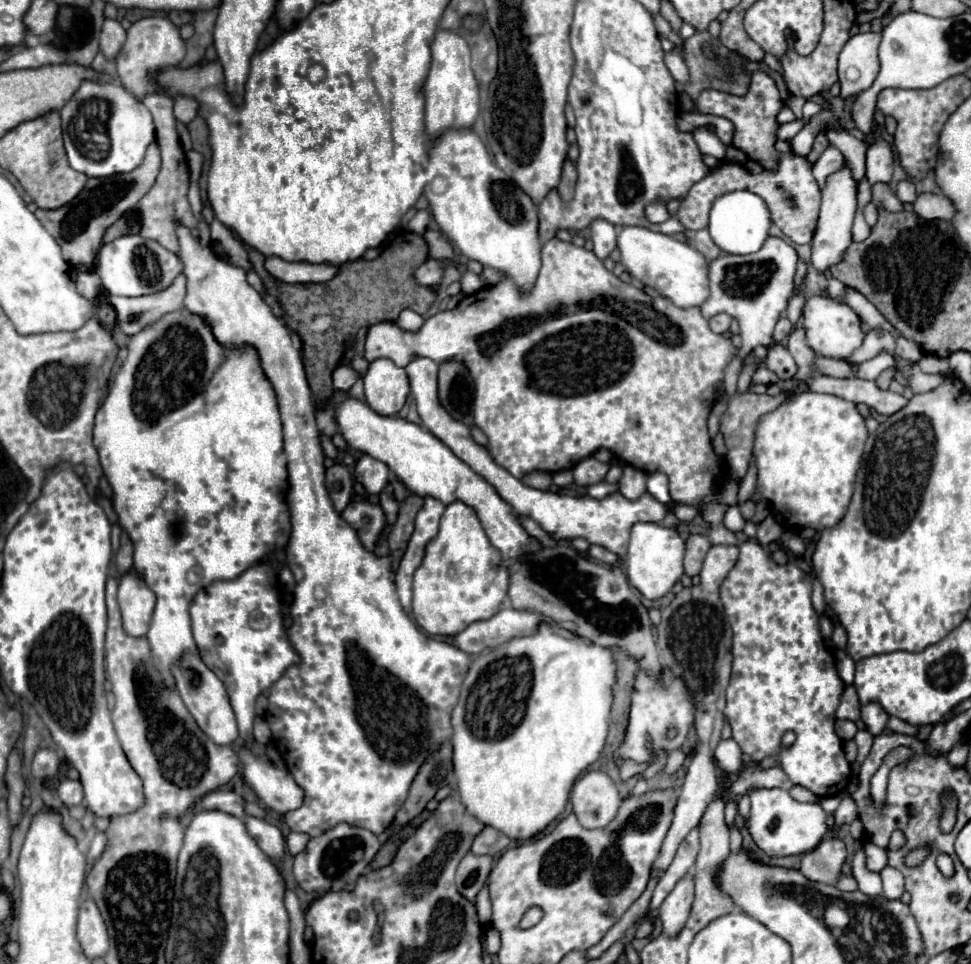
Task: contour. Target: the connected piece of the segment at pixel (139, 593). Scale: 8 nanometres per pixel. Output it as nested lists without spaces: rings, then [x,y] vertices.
[[[128,572],[120,578],[118,606],[122,612],[122,626],[128,636],[146,636],[154,604],[154,592],[134,572]]]

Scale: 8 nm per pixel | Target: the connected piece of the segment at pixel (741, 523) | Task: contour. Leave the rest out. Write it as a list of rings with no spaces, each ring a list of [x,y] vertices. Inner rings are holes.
[[[728,506],[728,508],[726,508],[723,522],[725,526],[733,532],[736,532],[736,529],[743,529],[746,523],[738,506]]]

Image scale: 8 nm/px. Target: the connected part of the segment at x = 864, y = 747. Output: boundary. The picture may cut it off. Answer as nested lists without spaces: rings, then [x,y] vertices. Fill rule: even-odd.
[[[860,730],[856,736],[854,736],[854,742],[858,746],[858,758],[856,758],[856,768],[864,762],[864,758],[868,756],[870,748],[872,748],[872,742],[874,742],[874,736],[866,730]]]

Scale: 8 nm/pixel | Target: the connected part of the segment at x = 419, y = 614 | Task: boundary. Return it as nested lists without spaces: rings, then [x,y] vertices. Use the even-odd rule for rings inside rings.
[[[460,500],[448,504],[440,520],[440,532],[436,540],[430,542],[424,556],[424,564],[414,574],[414,600],[412,600],[414,620],[428,634],[456,636],[472,622],[492,618],[508,598],[508,574],[504,568],[498,566],[498,562],[500,562],[500,552],[492,548],[492,544],[488,542],[476,512]]]

